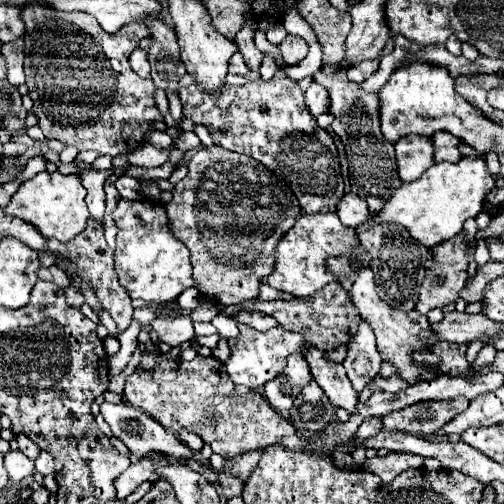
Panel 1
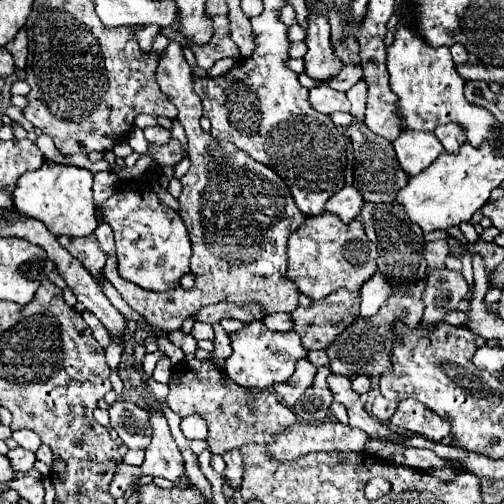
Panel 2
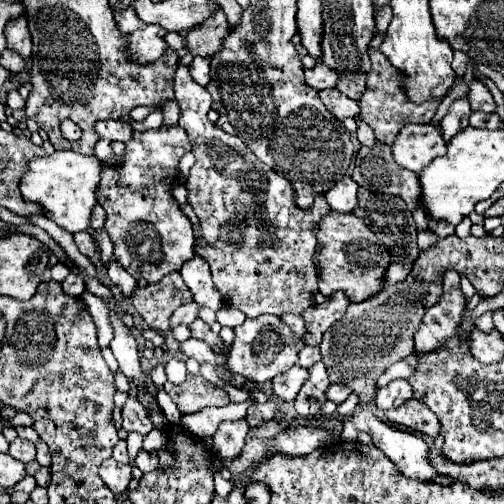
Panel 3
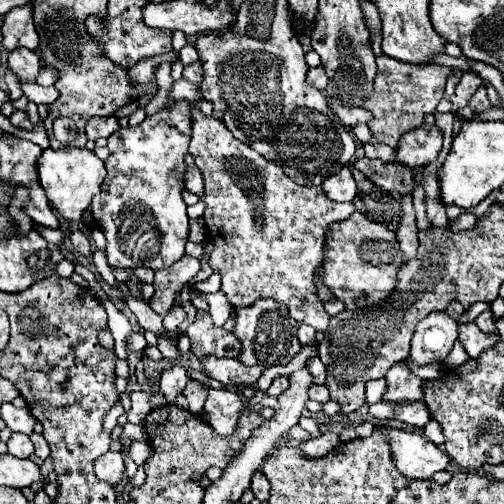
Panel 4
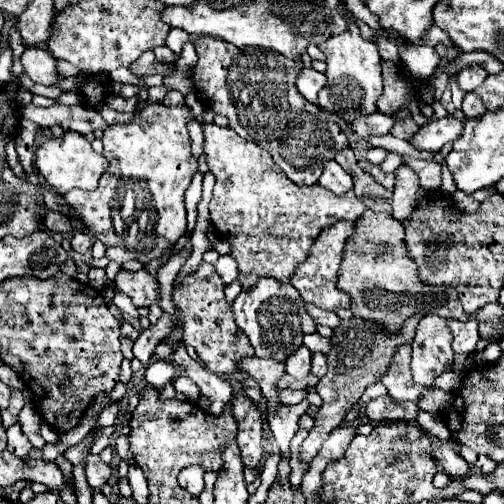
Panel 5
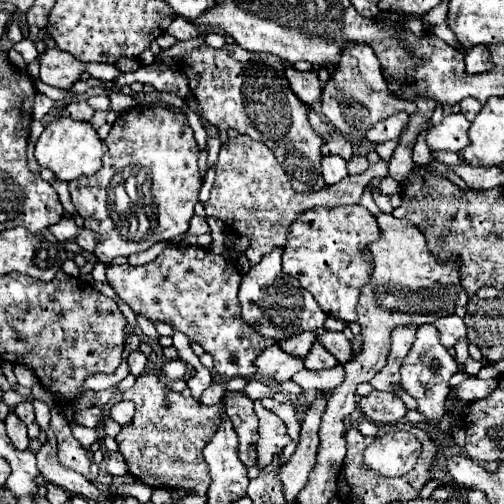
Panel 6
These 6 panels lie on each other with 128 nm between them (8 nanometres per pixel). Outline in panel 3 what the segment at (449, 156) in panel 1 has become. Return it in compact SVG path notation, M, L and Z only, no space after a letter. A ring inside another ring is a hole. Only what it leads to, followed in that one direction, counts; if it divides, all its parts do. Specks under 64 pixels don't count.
M466 98L452 102L448 114L446 114L446 116L442 118L442 122L440 122L442 138L444 138L446 142L450 142L460 130L468 128L468 124L470 124L468 118L470 118L470 114L472 114L472 110L470 110L470 104L468 104Z

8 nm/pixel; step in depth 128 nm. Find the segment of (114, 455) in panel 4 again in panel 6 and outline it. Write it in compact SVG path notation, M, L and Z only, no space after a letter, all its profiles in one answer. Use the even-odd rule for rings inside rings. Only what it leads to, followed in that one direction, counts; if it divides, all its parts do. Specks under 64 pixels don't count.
M58 426L58 428L54 428L54 434L56 434L56 442L58 442L58 460L60 460L60 464L80 472L88 480L96 480L100 468L94 464L92 452L84 450L76 442L76 438L72 436L70 426Z

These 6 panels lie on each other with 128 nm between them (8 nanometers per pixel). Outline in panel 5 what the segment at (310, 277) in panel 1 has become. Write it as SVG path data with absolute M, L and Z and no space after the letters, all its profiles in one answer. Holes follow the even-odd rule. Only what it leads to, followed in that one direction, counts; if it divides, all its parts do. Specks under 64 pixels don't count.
M366 210L358 220L354 234L346 240L344 258L338 270L336 288L350 296L350 310L354 316L366 320L380 320L388 328L400 328L404 320L416 312L422 316L436 314L442 318L470 320L470 314L462 310L458 294L452 288L426 286L416 280L416 264L410 260L404 246L404 226L390 214L376 214Z

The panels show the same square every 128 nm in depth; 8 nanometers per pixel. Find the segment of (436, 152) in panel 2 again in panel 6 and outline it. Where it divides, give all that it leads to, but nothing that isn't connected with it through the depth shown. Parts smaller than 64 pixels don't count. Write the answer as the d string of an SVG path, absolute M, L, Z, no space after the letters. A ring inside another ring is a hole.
M464 114L444 116L440 124L426 132L426 144L430 150L458 152L468 146L468 128L470 122L464 118Z

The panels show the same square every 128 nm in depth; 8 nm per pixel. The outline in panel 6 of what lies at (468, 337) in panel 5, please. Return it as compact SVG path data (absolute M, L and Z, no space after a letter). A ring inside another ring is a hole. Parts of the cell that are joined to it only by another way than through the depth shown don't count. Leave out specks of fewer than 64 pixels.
M452 314L452 316L444 316L440 320L434 322L434 326L438 328L440 332L440 338L444 340L444 346L446 348L454 348L458 340L466 338L466 324L460 316Z

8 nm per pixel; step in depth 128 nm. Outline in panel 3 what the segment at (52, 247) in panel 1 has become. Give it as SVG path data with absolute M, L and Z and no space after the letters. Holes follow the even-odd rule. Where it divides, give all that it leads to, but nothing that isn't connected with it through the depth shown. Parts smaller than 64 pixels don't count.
M76 232L74 234L74 244L78 246L78 250L84 254L84 256L94 256L96 254L96 242L94 242L94 238L88 234L88 232Z

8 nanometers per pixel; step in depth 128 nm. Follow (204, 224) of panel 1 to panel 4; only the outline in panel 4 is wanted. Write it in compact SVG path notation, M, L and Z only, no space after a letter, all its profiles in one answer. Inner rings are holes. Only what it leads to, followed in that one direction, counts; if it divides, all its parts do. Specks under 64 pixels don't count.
M180 80L174 82L170 96L176 100L186 100L190 104L192 114L192 142L190 142L190 154L194 156L196 168L204 176L204 198L206 204L204 210L204 224L208 228L210 240L224 240L224 244L214 246L210 252L208 264L214 272L220 272L222 286L220 290L226 294L228 302L234 308L252 306L260 298L274 298L276 302L284 304L294 320L306 322L318 332L326 332L330 316L326 314L318 290L314 284L314 272L320 266L322 260L322 246L324 236L328 232L328 226L334 222L346 220L354 212L354 204L336 204L324 196L322 186L300 186L288 176L284 176L282 168L268 162L264 156L260 156L256 150L252 150L248 144L234 138L234 134L224 126L222 120L204 116L200 110L196 110L196 104L202 102L200 86ZM185 254L170 268L158 270L154 275L154 295L148 304L158 316L165 316L173 306L177 294L181 294L184 285L201 269L200 262Z

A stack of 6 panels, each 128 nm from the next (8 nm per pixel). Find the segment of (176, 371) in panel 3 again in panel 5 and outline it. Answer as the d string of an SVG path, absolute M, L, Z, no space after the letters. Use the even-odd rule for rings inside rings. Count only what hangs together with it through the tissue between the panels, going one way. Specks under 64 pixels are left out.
M178 376L174 382L174 388L176 388L176 392L182 392L188 400L198 400L198 396L200 396L200 392L198 392L198 388L196 388L196 384L188 378L188 376Z

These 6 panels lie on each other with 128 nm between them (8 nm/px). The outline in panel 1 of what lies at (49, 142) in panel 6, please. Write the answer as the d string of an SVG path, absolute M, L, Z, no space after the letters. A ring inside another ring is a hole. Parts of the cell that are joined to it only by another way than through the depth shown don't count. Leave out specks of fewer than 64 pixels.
M40 172L32 180L24 182L16 194L12 194L8 206L4 208L4 214L22 218L24 222L32 224L44 238L68 242L86 228L88 206L84 202L84 196L86 188L82 186L78 176L62 176L60 172Z

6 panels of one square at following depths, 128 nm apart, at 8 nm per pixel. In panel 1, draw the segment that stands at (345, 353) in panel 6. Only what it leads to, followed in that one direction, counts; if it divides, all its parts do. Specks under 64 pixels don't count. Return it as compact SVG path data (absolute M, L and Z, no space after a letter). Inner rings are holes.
M240 308L240 310L236 312L236 320L238 320L240 324L246 324L246 326L258 330L258 332L266 332L266 330L278 326L272 316L260 312L260 310L246 310L246 308Z

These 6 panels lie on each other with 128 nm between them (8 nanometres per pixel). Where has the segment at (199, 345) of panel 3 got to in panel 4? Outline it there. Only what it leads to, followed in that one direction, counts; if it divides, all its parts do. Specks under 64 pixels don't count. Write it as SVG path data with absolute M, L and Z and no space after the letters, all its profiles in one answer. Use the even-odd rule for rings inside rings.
M212 354L200 358L200 364L206 376L218 380L222 386L250 386L262 374L262 368L244 368L236 358L216 358Z

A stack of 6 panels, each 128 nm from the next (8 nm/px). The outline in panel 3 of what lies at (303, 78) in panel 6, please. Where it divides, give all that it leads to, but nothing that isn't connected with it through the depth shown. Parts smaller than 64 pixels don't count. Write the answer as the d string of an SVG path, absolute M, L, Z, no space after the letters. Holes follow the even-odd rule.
M316 64L310 70L304 70L306 74L306 84L312 86L314 90L326 90L326 88L336 88L338 82L338 72L328 68L326 64Z

